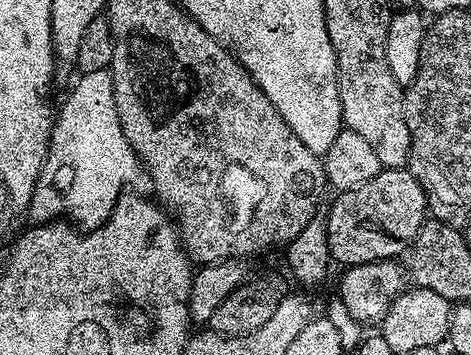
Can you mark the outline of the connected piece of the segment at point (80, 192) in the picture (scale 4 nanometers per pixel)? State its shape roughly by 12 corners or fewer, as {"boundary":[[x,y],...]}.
{"boundary":[[112,72],[58,107],[30,204],[93,231],[142,175]]}

